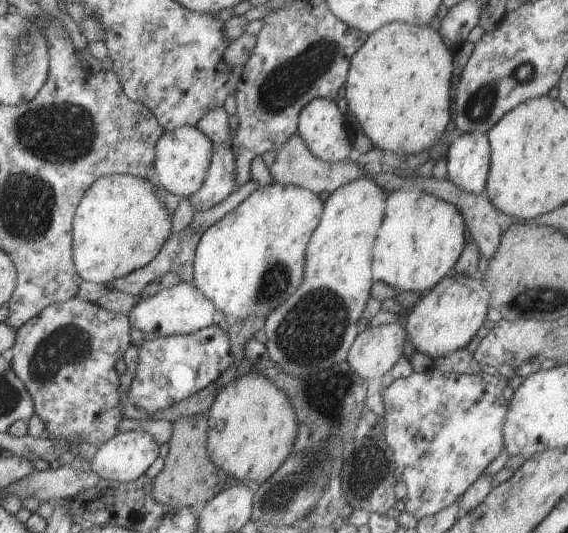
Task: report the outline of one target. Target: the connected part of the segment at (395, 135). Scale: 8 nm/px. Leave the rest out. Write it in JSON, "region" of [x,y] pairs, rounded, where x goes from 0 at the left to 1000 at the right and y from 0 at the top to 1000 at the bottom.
{"region":[[[690,39],[648,66],[641,84],[636,84],[616,109],[606,174],[611,205],[621,212],[658,274],[701,291],[729,291],[752,283],[754,276],[768,270],[792,223],[789,193],[792,193],[796,107],[776,66],[755,47],[734,49]]]}

